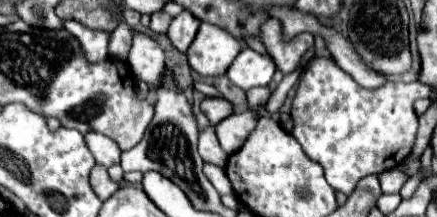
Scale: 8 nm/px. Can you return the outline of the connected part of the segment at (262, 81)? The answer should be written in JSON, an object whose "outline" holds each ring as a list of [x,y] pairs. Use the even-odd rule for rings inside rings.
{"outline":[[[244,48],[230,64],[226,76],[238,88],[248,90],[254,86],[266,86],[272,80],[274,72],[276,72],[276,66],[270,56],[262,56],[250,48]]]}

